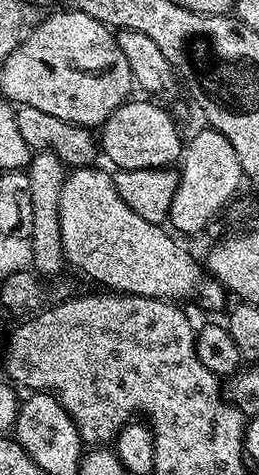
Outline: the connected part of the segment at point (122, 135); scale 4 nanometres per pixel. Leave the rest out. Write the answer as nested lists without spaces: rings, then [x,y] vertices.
[[[141,98],[120,104],[100,128],[101,154],[106,154],[115,163],[113,166],[123,171],[170,167],[181,160],[184,150],[184,135],[178,132],[173,117],[164,108],[149,103],[149,98]]]

